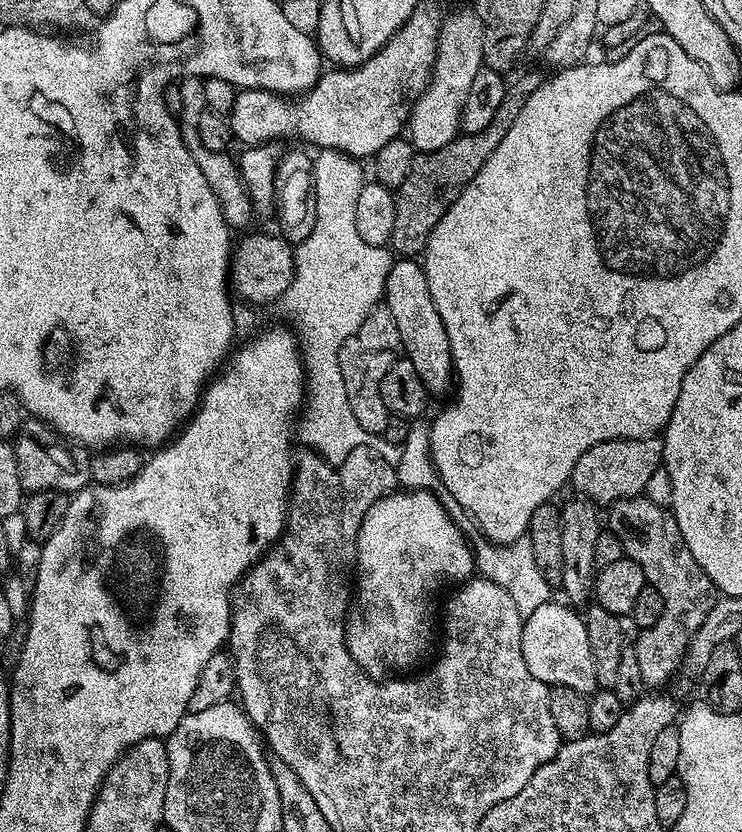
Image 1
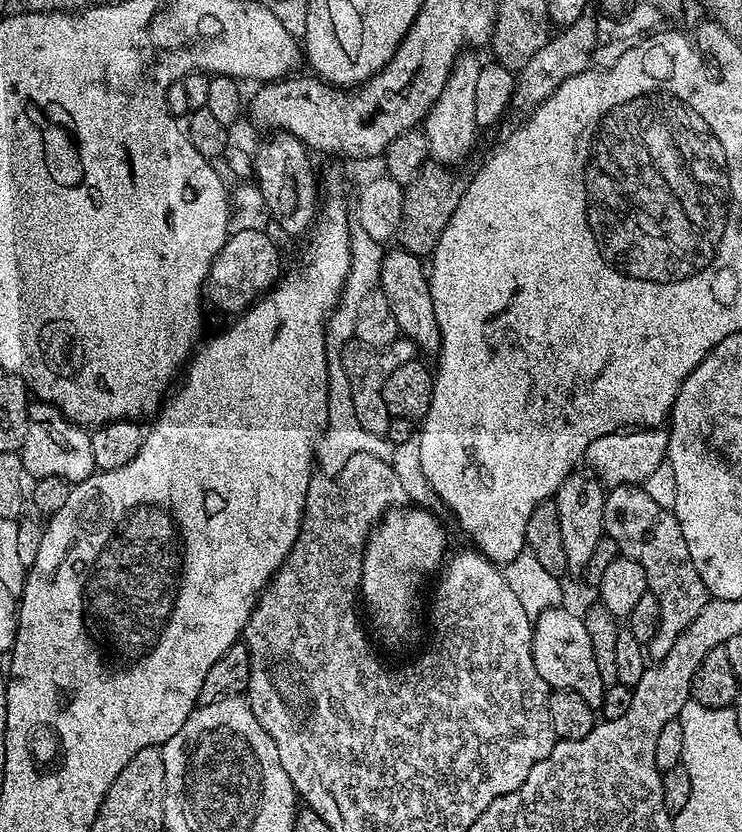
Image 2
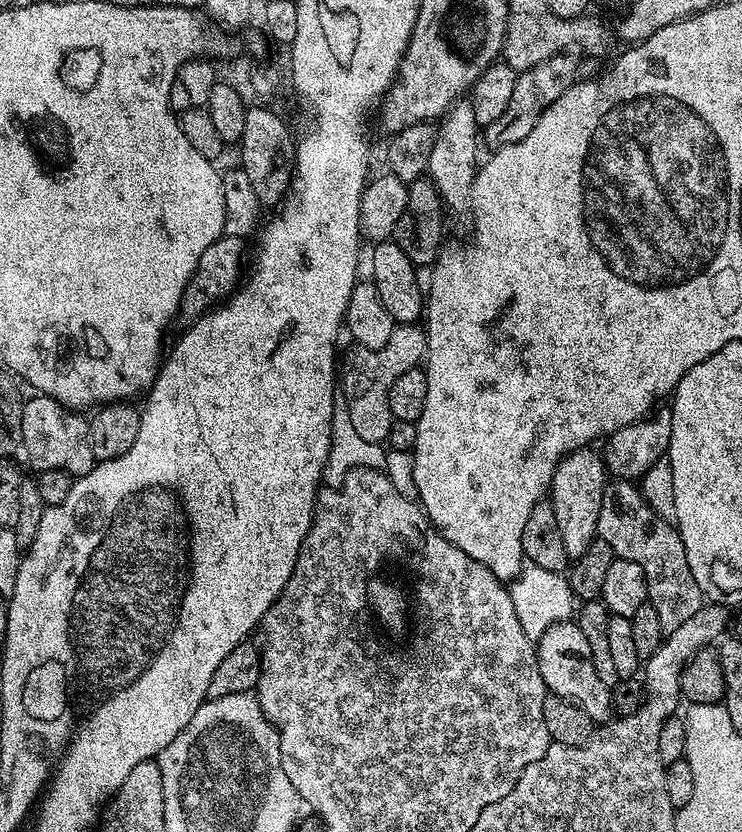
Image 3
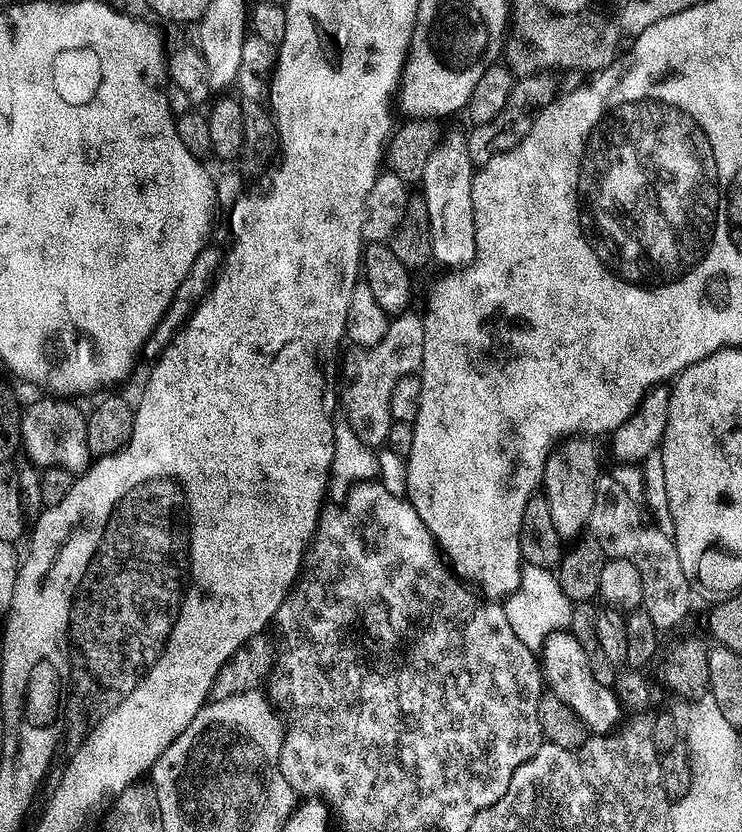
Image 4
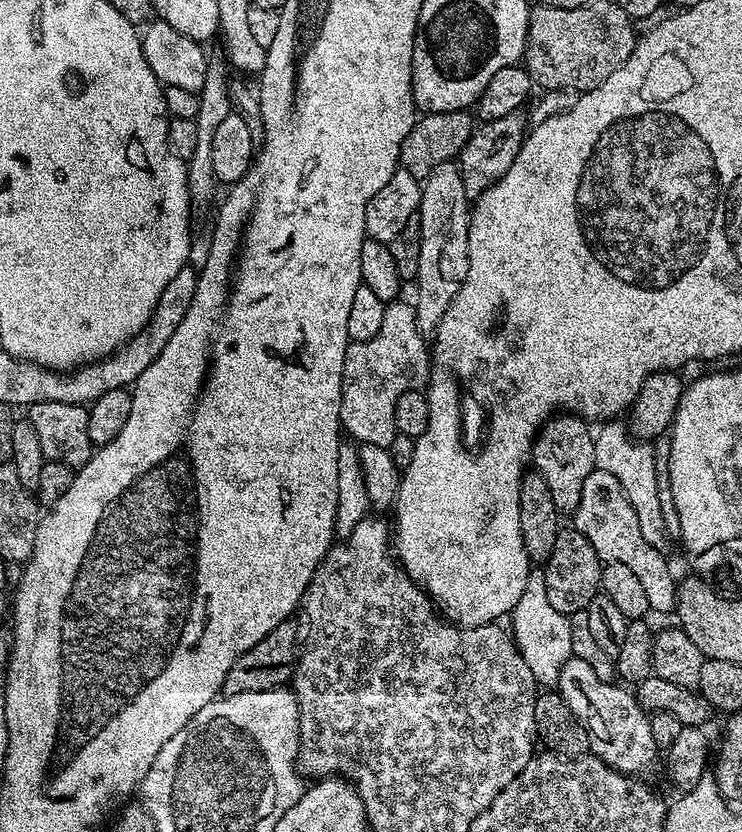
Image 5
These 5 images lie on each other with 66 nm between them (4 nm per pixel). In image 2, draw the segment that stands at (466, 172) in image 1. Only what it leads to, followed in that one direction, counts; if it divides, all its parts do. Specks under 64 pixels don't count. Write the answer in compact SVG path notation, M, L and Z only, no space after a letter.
M435 162L422 165L415 178L404 188L402 202L402 222L394 237L395 243L410 254L421 258L431 257L438 246L438 238L442 238L442 230L446 230L446 222L454 214L465 185L455 176L451 167Z

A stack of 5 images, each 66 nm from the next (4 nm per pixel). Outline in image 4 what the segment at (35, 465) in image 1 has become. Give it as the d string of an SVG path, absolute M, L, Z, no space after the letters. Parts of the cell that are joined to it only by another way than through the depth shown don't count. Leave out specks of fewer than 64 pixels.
M68 398L36 400L20 414L20 438L27 459L37 468L61 468L73 474L87 470L94 457L86 442L86 416Z

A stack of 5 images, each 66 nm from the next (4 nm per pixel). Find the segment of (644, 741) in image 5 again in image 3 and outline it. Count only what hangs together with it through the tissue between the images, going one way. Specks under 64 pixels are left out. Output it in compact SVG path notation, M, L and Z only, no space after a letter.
M563 620L561 624L550 626L536 644L536 657L545 689L551 695L574 701L594 722L607 721L613 715L612 689L598 678L598 670L594 670L590 642L586 642L579 623Z

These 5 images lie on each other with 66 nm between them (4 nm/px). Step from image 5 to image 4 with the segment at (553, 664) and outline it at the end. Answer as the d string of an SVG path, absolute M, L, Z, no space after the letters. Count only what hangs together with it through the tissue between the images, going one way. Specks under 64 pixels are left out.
M524 564L520 570L520 586L502 604L506 622L510 622L518 642L539 653L557 634L572 627L573 601L568 600L560 586L560 577L553 569Z

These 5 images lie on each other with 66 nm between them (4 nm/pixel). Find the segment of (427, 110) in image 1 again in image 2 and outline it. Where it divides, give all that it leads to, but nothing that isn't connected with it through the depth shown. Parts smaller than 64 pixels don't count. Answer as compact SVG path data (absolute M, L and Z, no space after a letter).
M461 54L452 73L448 76L446 86L422 121L422 131L428 143L428 155L435 163L445 166L456 166L456 163L467 154L476 140L478 125L476 123L476 91L481 61L476 61L472 54Z

